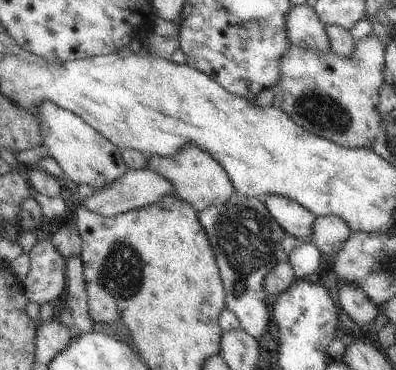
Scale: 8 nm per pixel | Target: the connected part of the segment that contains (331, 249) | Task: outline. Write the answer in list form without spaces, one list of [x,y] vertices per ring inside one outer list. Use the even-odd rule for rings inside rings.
[[[321,216],[315,220],[308,241],[320,249],[325,256],[332,257],[343,249],[351,233],[350,227],[343,221],[343,218]]]

